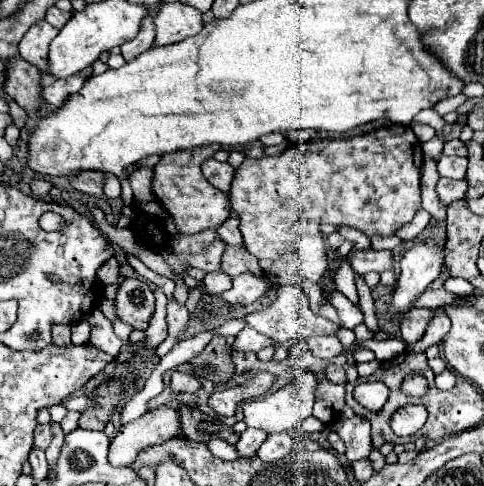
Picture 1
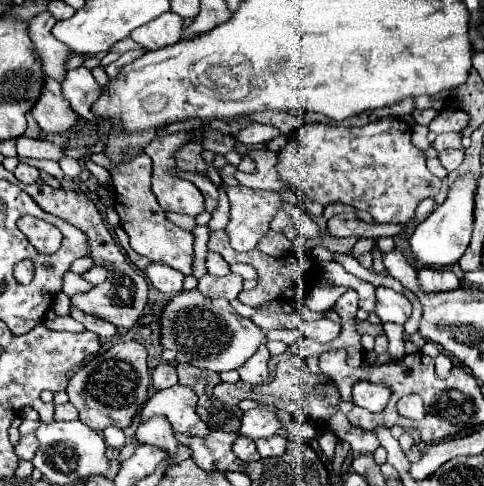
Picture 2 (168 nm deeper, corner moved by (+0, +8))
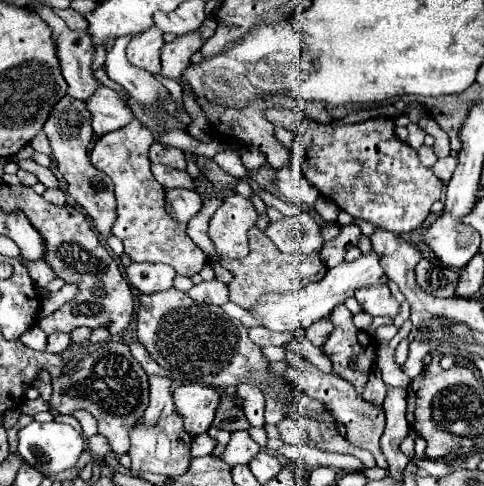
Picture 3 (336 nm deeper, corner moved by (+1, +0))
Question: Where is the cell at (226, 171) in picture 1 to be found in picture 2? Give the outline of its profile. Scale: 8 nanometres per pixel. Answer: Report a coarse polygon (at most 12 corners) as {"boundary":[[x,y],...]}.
{"boundary":[[188,142],[174,152],[176,166],[206,174],[202,144]]}

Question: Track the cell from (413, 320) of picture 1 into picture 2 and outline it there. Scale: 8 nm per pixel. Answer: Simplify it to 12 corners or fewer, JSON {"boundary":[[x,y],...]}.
{"boundary":[[376,288],[376,316],[404,324],[412,304],[392,288]]}

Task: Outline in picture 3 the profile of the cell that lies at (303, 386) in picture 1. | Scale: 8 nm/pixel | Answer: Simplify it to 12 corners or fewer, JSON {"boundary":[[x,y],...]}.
{"boundary":[[247,430],[231,434],[221,456],[227,464],[249,464],[261,450]]}

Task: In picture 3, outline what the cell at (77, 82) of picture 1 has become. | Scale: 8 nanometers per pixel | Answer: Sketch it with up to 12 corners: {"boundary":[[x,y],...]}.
{"boundary":[[101,86],[85,100],[95,136],[133,118],[115,90]]}

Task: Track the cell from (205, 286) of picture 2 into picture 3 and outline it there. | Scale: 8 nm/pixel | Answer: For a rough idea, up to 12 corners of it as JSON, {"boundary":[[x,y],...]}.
{"boundary":[[219,280],[201,282],[187,294],[197,302],[223,306],[229,286]]}

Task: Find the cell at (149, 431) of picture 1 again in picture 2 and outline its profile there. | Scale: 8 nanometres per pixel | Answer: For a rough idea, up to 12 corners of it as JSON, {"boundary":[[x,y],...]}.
{"boundary":[[174,384],[150,396],[144,422],[164,414],[174,432],[206,436],[196,414],[198,396]]}

